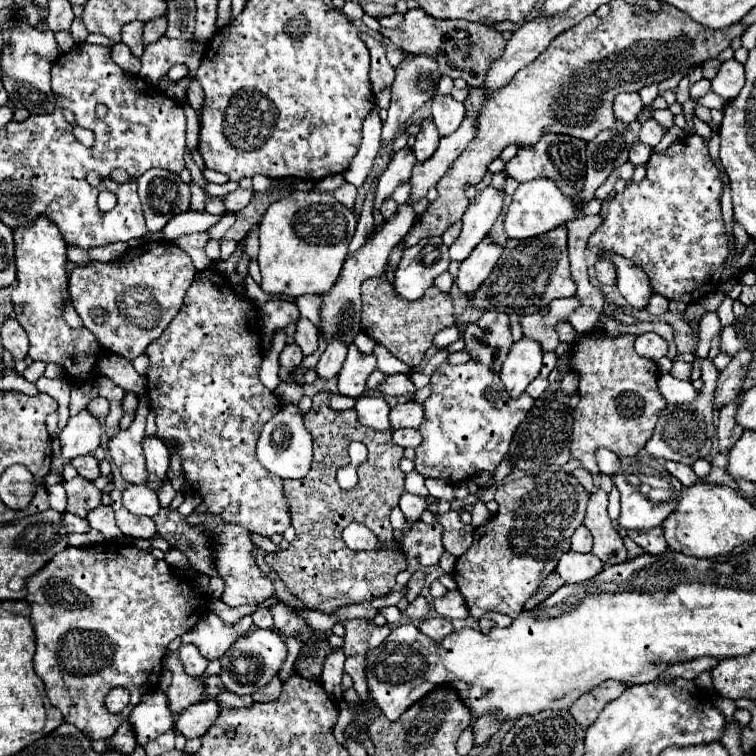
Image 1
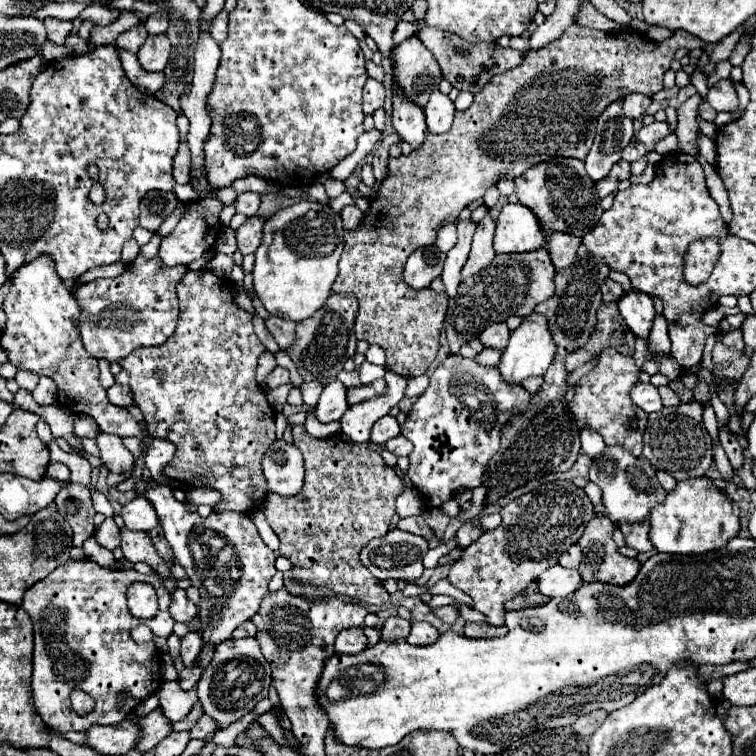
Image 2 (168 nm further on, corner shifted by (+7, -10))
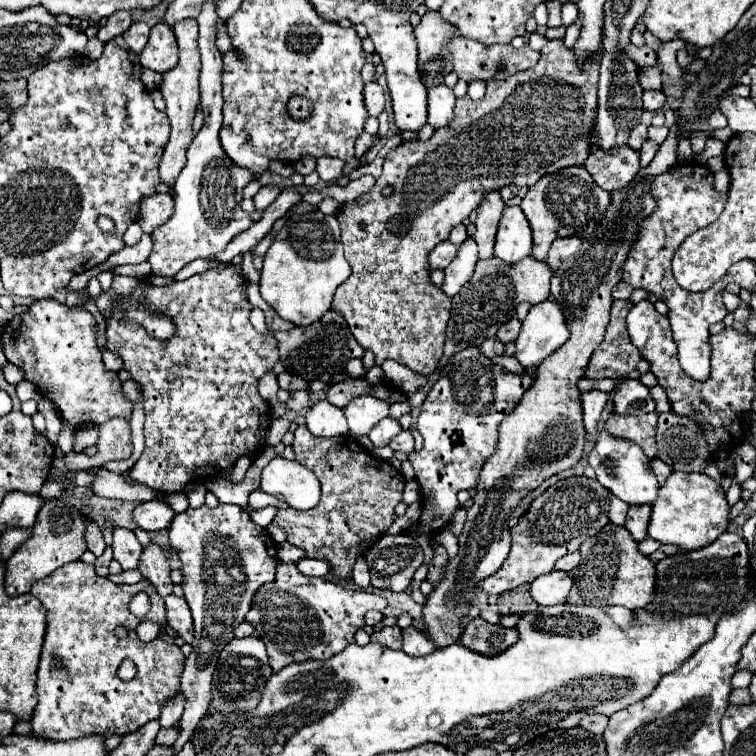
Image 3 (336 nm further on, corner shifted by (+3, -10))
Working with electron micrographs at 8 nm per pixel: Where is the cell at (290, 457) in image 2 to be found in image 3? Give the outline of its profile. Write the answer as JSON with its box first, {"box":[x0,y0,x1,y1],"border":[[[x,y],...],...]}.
{"box":[261,455,321,509],"border":[[[275,455],[261,473],[261,491],[285,501],[293,509],[311,509],[319,503],[321,487],[317,477],[299,461]]]}

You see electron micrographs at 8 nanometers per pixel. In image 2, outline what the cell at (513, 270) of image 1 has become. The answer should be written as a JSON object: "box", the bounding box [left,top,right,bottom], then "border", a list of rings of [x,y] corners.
{"box":[445,247,555,353],"border":[[[545,247],[517,255],[495,255],[493,263],[485,267],[485,271],[473,275],[473,279],[465,279],[459,285],[457,295],[449,299],[445,319],[449,351],[459,353],[459,349],[467,341],[477,339],[485,327],[507,321],[509,315],[527,317],[539,303],[543,303],[555,293],[553,275],[555,267],[551,265],[549,251]]]}

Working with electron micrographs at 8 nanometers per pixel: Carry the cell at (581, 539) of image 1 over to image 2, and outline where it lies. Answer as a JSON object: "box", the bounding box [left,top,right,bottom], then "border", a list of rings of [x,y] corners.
{"box":[559,545,581,569],"border":[[[571,545],[561,557],[559,557],[559,565],[567,567],[567,569],[577,569],[581,563],[581,549],[579,545]]]}

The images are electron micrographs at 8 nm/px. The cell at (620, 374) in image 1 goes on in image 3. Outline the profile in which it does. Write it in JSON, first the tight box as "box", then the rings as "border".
{"box":[603,411,657,459],"border":[[[611,411],[603,429],[613,437],[637,443],[645,451],[645,455],[653,459],[657,453],[655,425],[657,425],[657,413],[645,413],[639,417],[631,417],[631,415],[619,415]]]}

